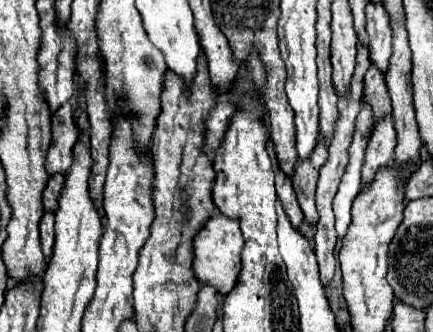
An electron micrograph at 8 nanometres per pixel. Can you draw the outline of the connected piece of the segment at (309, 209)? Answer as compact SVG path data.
M320 140L320 146L316 146L316 154L312 154L312 158L308 158L308 162L300 160L300 166L296 166L296 178L292 178L292 186L294 186L294 192L298 196L298 204L304 212L306 222L312 226L318 224L314 194L316 194L320 168L324 166L326 160L328 160L328 150Z

